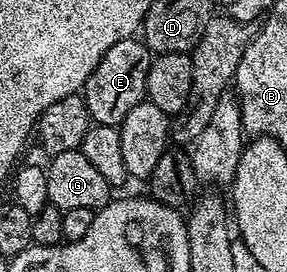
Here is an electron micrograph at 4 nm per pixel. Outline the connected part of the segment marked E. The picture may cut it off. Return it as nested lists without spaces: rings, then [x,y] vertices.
[[[138,38],[116,42],[116,46],[106,51],[104,58],[100,58],[96,70],[92,70],[84,89],[84,99],[94,124],[121,125],[128,110],[132,110],[132,106],[146,99],[146,83],[151,59],[150,49]]]

